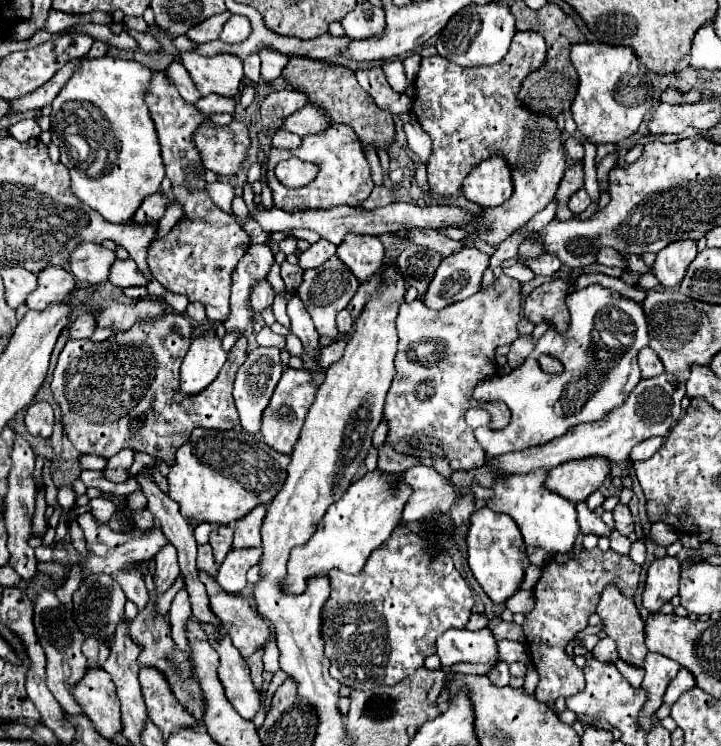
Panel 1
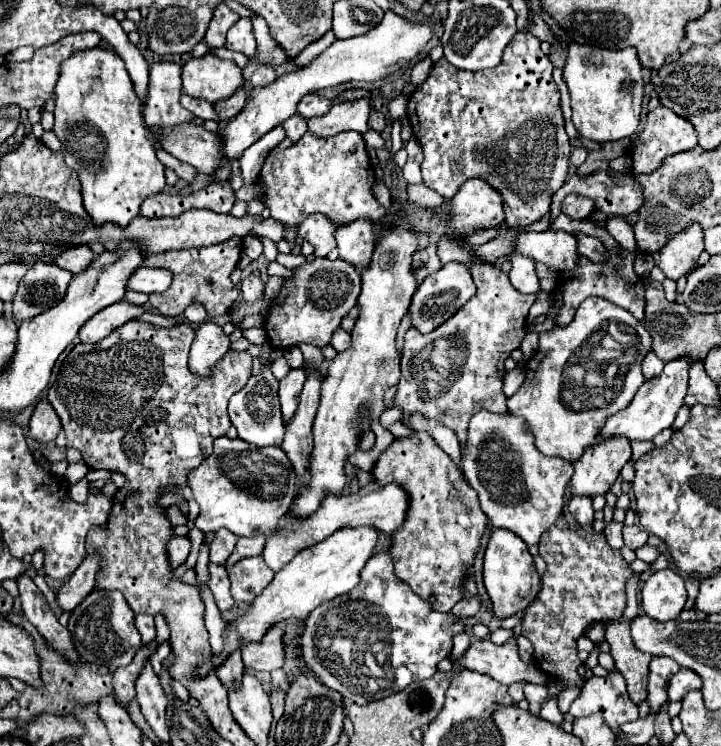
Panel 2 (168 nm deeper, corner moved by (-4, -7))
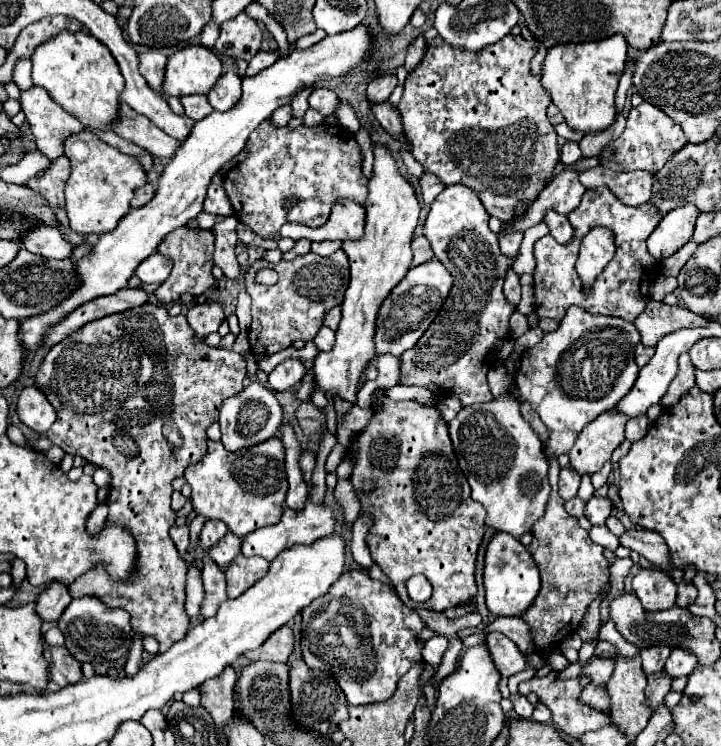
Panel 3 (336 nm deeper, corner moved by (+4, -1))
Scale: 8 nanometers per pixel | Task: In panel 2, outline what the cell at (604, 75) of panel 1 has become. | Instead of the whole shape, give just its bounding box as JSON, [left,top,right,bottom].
[562,45,642,143]

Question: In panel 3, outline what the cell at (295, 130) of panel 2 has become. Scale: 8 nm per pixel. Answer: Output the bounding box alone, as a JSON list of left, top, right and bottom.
[292,89,312,117]

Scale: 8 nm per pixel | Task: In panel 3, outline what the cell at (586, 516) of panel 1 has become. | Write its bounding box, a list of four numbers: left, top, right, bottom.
[560,467,580,501]

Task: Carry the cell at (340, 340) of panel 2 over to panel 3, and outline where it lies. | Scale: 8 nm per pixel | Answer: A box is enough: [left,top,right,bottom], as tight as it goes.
[314,325,336,351]

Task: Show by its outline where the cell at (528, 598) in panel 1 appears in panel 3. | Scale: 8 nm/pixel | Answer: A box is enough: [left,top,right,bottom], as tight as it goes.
[486,633,526,678]

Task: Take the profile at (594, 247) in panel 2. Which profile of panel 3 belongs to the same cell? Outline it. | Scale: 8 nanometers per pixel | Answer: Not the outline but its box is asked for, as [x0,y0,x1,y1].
[544,213,574,243]

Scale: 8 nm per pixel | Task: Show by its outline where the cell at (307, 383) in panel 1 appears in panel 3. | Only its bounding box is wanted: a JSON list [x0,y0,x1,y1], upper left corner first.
[268,359,306,393]

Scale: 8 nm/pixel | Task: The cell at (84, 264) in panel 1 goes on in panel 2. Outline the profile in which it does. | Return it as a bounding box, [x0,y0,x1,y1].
[54,245,94,275]

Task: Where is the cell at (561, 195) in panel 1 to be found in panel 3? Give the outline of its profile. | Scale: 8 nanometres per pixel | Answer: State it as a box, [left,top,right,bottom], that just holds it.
[580,113,626,157]

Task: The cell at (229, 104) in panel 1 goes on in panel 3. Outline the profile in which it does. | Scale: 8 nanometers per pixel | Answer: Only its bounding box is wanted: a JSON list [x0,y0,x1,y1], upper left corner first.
[208,71,242,111]

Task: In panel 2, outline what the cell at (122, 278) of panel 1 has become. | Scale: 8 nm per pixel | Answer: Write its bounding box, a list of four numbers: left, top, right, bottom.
[128,267,172,293]

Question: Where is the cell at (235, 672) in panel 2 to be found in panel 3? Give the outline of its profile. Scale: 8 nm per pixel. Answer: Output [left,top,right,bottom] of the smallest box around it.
[202,667,238,725]

